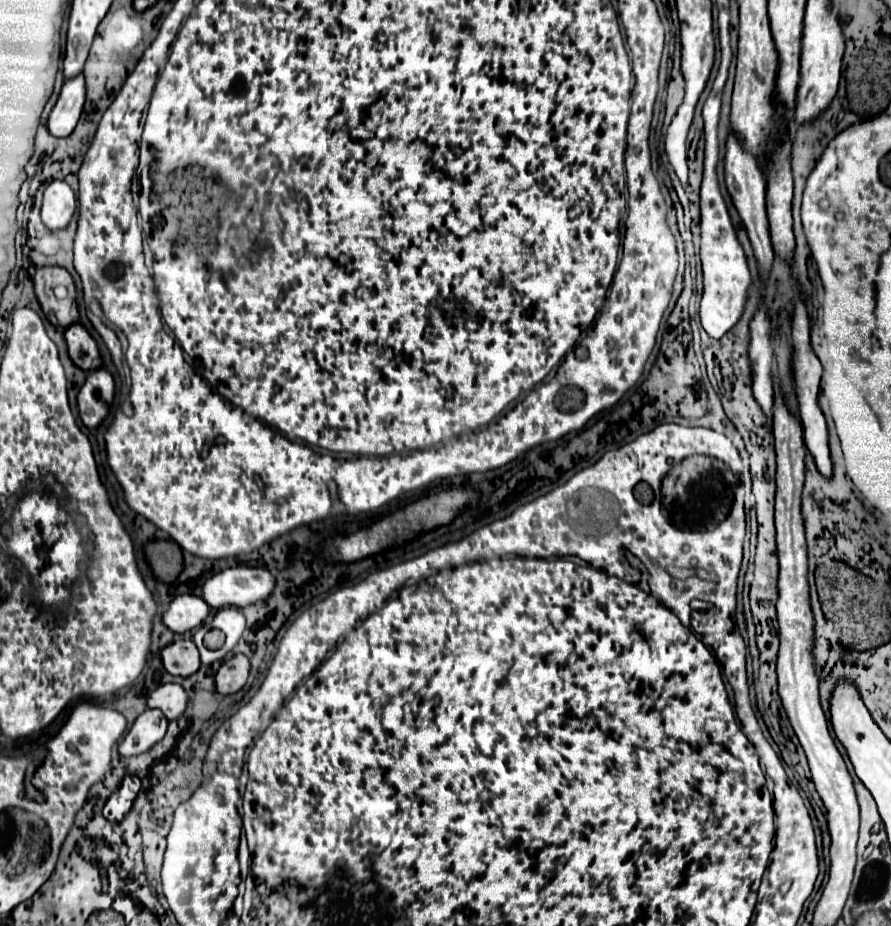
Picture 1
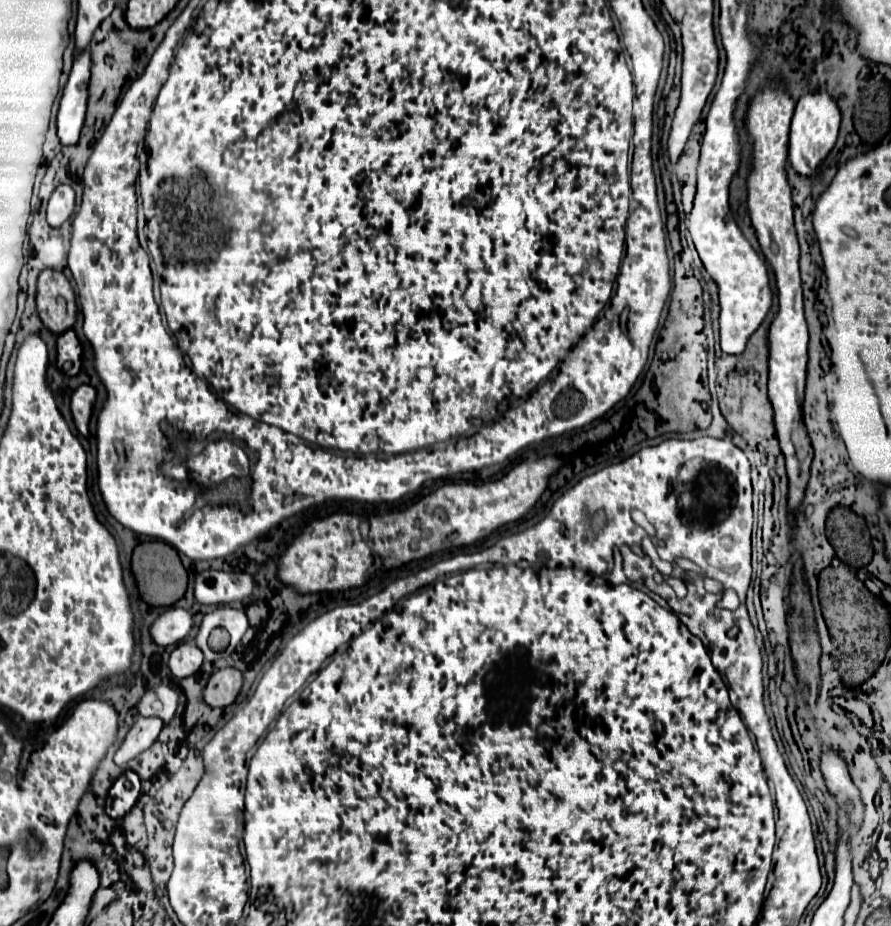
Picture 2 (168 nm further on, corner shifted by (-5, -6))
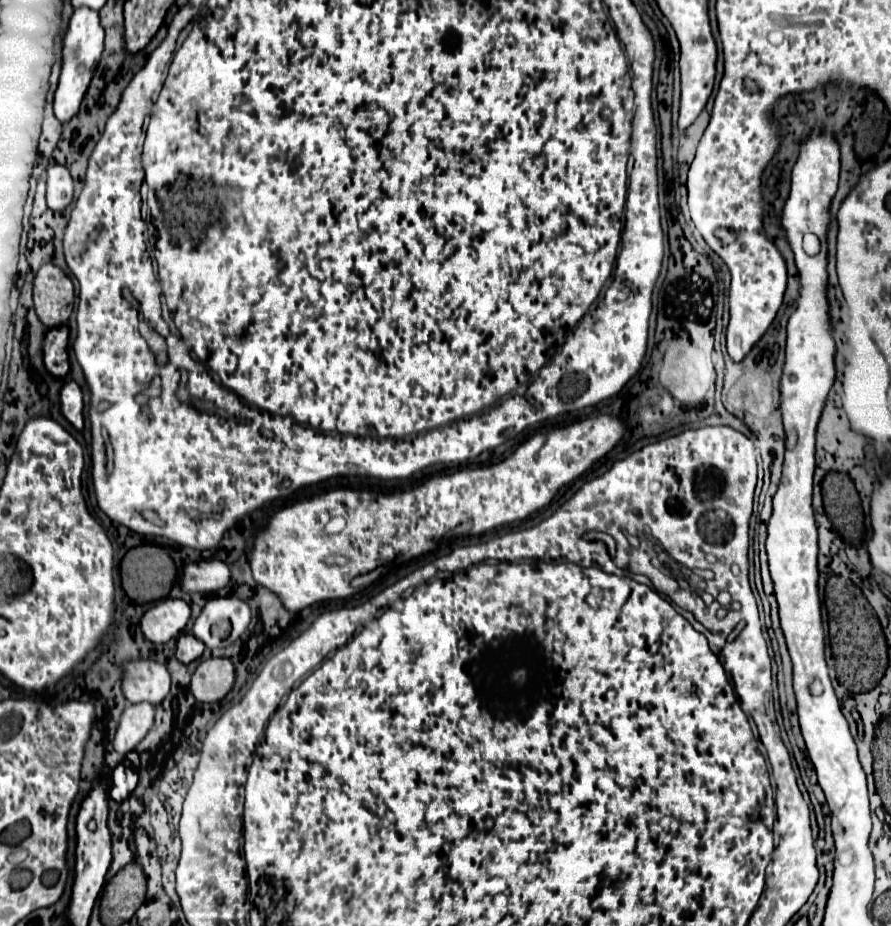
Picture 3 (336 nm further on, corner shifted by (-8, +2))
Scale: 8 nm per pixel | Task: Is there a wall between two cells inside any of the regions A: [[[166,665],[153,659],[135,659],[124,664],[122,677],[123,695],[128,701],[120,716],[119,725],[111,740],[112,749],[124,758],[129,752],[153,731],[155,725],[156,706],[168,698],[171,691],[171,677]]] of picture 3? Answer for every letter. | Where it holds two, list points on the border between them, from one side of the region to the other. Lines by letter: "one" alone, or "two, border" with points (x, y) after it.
A: two, border (128, 703), (146, 701), (155, 707)

